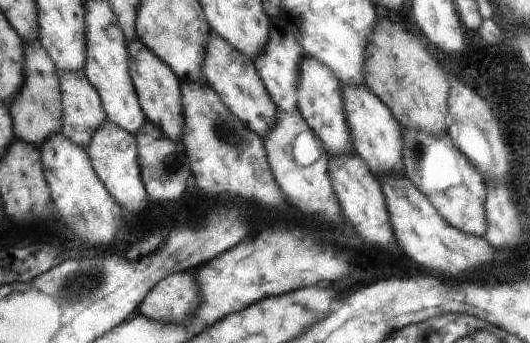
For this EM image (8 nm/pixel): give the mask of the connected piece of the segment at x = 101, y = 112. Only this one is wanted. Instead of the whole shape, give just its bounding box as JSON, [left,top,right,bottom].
[61,70,109,149]

